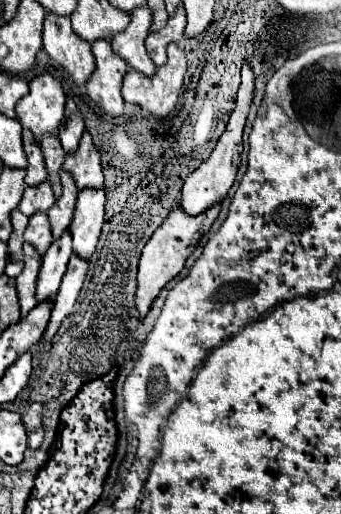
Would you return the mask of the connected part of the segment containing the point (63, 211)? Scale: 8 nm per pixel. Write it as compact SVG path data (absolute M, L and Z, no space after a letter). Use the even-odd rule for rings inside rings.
M61 171L61 183L63 183L63 195L53 203L51 211L47 211L55 239L59 239L61 233L69 227L69 223L73 219L73 211L75 211L77 191L79 191L75 187L75 181L71 179L71 175L67 175L67 171Z

